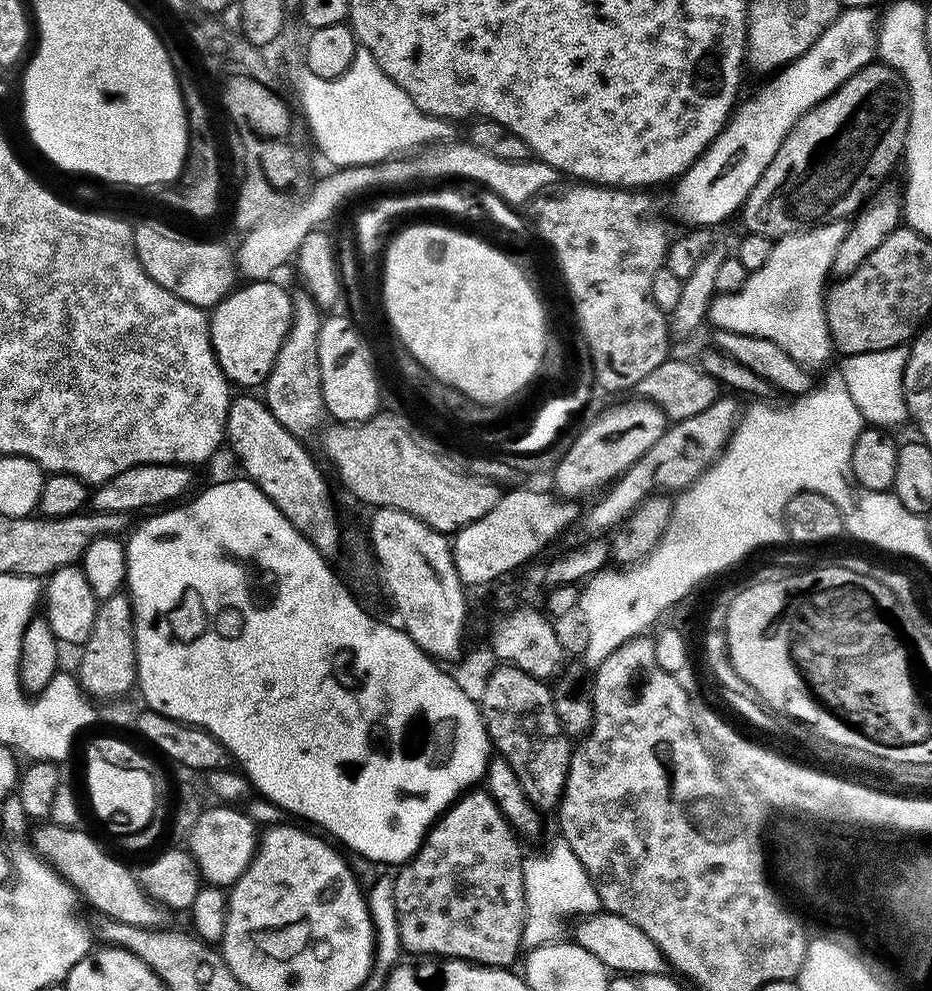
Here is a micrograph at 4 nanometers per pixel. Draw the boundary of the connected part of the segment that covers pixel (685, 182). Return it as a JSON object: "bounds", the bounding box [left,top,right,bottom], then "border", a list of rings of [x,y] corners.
{"bounds":[672,7,879,227],"border":[[[852,7],[844,8],[839,15],[836,16],[834,22],[830,24],[822,32],[822,34],[815,40],[814,45],[810,50],[804,52],[796,60],[793,60],[788,65],[785,65],[776,75],[773,75],[772,79],[762,90],[758,91],[752,98],[739,103],[739,106],[733,111],[732,116],[729,117],[729,121],[725,124],[723,130],[708,144],[708,148],[703,152],[703,154],[697,158],[697,160],[691,164],[688,169],[685,170],[683,174],[675,181],[674,187],[676,189],[672,192],[672,208],[676,211],[676,216],[680,220],[685,220],[688,223],[688,226],[697,226],[697,227],[715,227],[714,224],[718,224],[724,221],[726,218],[730,217],[735,211],[736,213],[743,207],[745,198],[750,194],[750,190],[757,185],[758,180],[765,173],[766,167],[770,166],[770,163],[773,162],[774,156],[778,154],[778,149],[782,146],[782,142],[785,141],[786,134],[797,124],[801,116],[804,116],[809,110],[813,108],[816,104],[820,104],[825,100],[826,97],[832,95],[840,88],[843,81],[849,80],[859,68],[866,64],[873,63],[875,56],[877,55],[876,44],[877,38],[879,36],[878,29],[878,16],[875,13],[875,9],[864,8],[864,7]]]}

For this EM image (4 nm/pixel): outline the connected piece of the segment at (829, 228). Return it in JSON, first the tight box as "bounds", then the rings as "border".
{"bounds":[707,220,848,370],"border":[[[835,220],[775,241],[769,258],[760,269],[749,271],[744,285],[737,292],[713,296],[707,314],[713,329],[766,338],[782,346],[790,358],[805,368],[817,370],[822,367],[834,356],[828,318],[824,315],[826,285],[832,272],[834,254],[838,254],[838,246],[847,233],[848,224]]]}

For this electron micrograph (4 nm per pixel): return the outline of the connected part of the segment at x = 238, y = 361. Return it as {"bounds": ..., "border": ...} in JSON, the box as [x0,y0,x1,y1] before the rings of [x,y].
{"bounds":[208,278,292,390],"border":[[[269,278],[245,283],[245,288],[229,292],[210,312],[208,329],[218,366],[229,382],[241,384],[244,390],[259,389],[267,382],[274,358],[278,358],[278,350],[292,325],[289,289],[274,281]]]}

